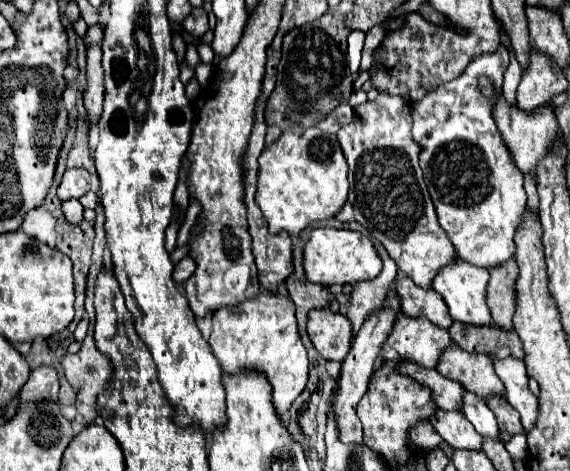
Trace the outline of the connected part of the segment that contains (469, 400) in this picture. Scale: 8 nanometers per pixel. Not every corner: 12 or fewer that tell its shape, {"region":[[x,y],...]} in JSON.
{"region":[[464,390],[462,414],[478,434],[498,440],[496,418],[480,396]]}

